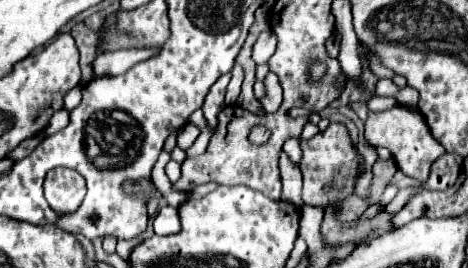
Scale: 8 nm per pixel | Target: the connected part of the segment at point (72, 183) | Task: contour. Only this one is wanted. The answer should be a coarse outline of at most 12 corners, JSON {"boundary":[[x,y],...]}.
{"boundary":[[72,168],[50,170],[46,200],[76,211],[86,196],[84,178]]}

